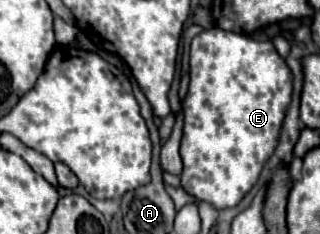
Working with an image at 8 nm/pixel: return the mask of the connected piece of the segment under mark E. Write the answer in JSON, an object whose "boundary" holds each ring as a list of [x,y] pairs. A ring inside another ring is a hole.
{"boundary":[[[211,27],[191,41],[189,76],[189,91],[183,99],[181,187],[195,199],[211,203],[215,209],[229,209],[239,205],[251,191],[265,161],[277,147],[285,111],[291,103],[293,75],[271,41],[257,41],[247,35]]]}

